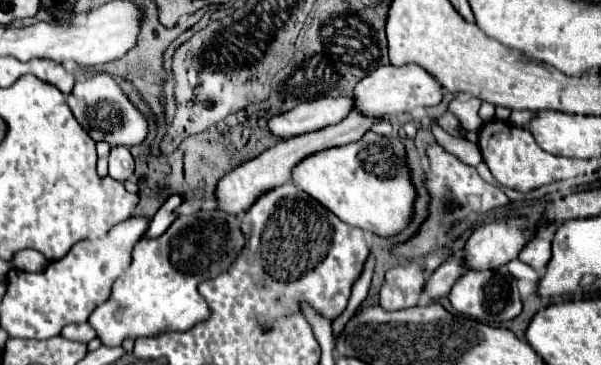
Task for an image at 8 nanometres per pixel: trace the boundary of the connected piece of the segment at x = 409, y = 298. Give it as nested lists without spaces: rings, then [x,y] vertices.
[[[419,261],[391,267],[385,273],[385,283],[381,287],[379,305],[389,311],[419,305],[425,281],[427,281],[427,273],[425,273],[423,263]]]

